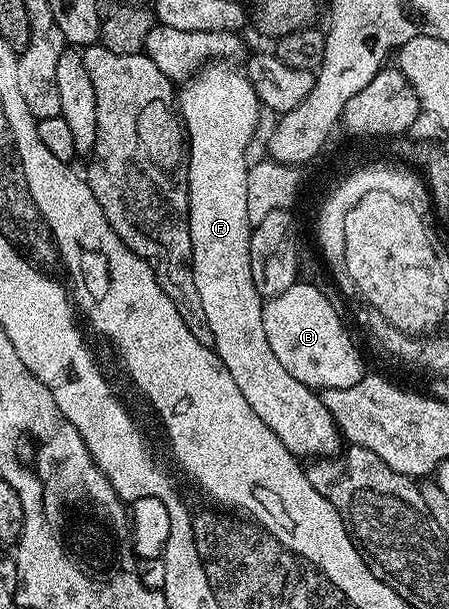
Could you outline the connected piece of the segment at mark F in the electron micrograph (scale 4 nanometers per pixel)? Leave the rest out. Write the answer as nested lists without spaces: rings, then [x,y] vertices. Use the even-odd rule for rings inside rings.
[[[214,61],[202,67],[194,78],[180,84],[179,94],[175,99],[175,106],[181,116],[183,130],[187,136],[189,228],[191,229],[191,253],[193,254],[195,289],[199,289],[199,302],[203,305],[203,313],[207,313],[207,325],[213,334],[212,348],[216,351],[219,361],[223,361],[223,365],[227,365],[227,369],[231,373],[231,381],[235,381],[235,385],[239,385],[239,393],[243,393],[243,398],[247,400],[247,405],[251,405],[251,409],[255,409],[255,414],[263,420],[263,425],[267,425],[267,429],[271,429],[271,433],[275,433],[275,437],[279,437],[279,441],[283,441],[283,445],[287,445],[287,449],[293,455],[298,457],[304,457],[304,455],[313,455],[309,457],[332,457],[342,450],[343,440],[341,432],[337,430],[335,421],[331,417],[331,413],[327,413],[327,405],[323,405],[318,392],[314,391],[312,387],[303,385],[303,381],[295,381],[295,377],[291,377],[291,373],[287,373],[287,369],[283,369],[283,365],[279,365],[275,353],[271,353],[271,345],[267,345],[267,329],[263,329],[263,313],[261,312],[263,298],[256,291],[255,283],[251,277],[251,241],[249,240],[251,224],[247,215],[247,177],[250,164],[245,163],[247,148],[253,142],[263,105],[257,100],[255,89],[249,84],[244,74],[240,70],[232,71],[229,67],[232,66],[221,61]]]

